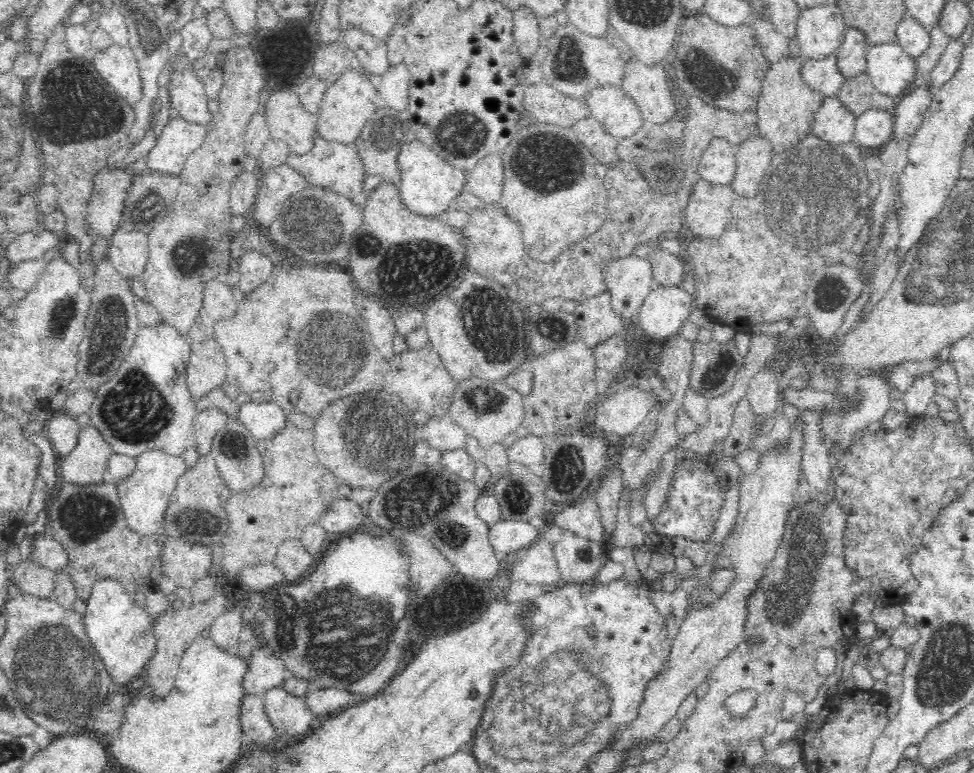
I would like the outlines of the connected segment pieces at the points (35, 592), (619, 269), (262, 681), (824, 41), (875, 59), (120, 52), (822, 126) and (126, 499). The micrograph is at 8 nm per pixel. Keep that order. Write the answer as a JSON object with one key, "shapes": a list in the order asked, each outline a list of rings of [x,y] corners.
{"shapes":[[[[32,555],[26,562],[18,562],[14,570],[13,584],[22,592],[32,596],[50,598],[55,588],[55,571],[45,568],[32,559]]],[[[627,255],[608,262],[603,277],[613,312],[622,320],[635,317],[652,290],[651,263],[648,259]]],[[[262,650],[250,664],[247,664],[248,694],[262,694],[274,686],[282,686],[289,674],[286,664],[270,650]]],[[[822,3],[801,9],[796,21],[796,38],[804,55],[819,59],[834,54],[846,28],[840,9],[834,3]]],[[[896,40],[869,45],[865,59],[865,73],[875,89],[884,95],[899,99],[917,82],[915,60]]],[[[104,48],[94,54],[91,63],[127,104],[134,106],[142,98],[141,74],[131,48]]],[[[838,94],[824,96],[810,126],[811,132],[826,142],[836,142],[836,147],[842,148],[844,142],[853,141],[856,118],[840,101]]],[[[146,450],[136,457],[134,470],[116,483],[120,506],[124,511],[127,526],[132,532],[142,535],[152,534],[158,530],[174,484],[178,476],[184,472],[186,464],[182,456],[172,456],[162,450]]]]}

